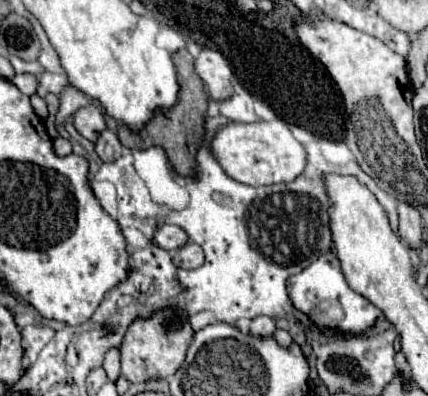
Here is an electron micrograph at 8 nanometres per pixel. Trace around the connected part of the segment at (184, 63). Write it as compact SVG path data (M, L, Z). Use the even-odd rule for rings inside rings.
M186 48L174 52L172 60L174 60L176 74L178 74L178 84L180 84L178 102L172 108L156 110L154 116L150 118L150 122L144 128L140 128L138 132L130 130L126 124L120 124L118 126L118 138L128 148L148 148L148 146L160 144L166 150L168 160L174 166L174 170L178 170L180 174L190 174L192 164L194 164L194 154L196 154L196 140L202 136L202 124L204 124L204 118L206 118L208 94L204 92L202 80L198 78L198 74L194 70L194 58ZM198 102L200 102L200 112L198 112Z

